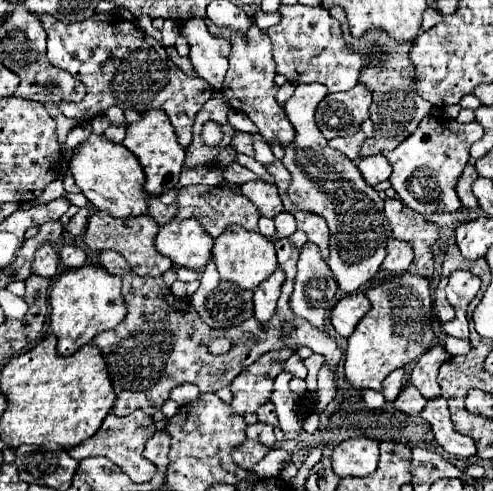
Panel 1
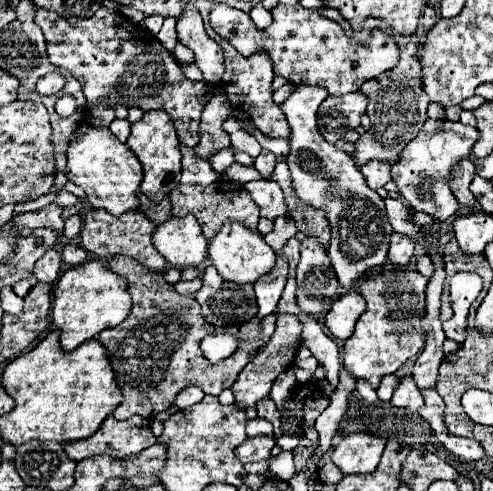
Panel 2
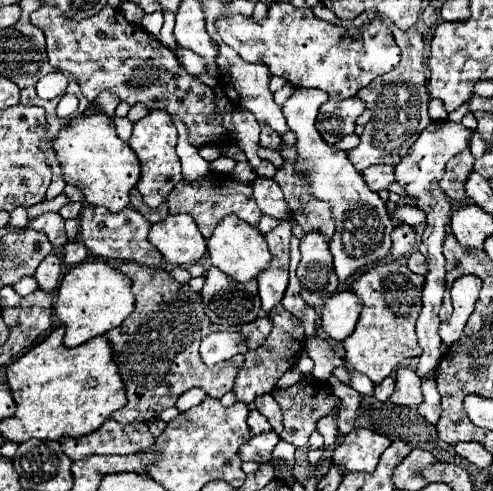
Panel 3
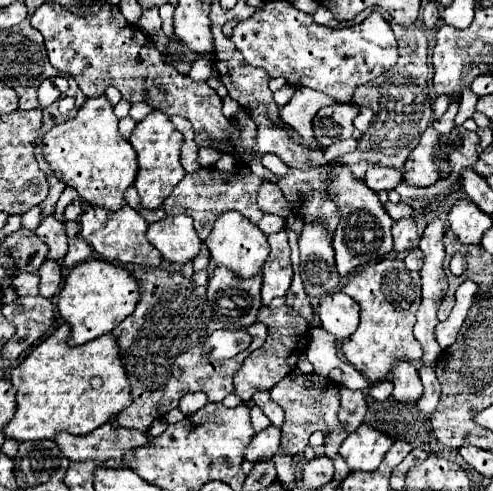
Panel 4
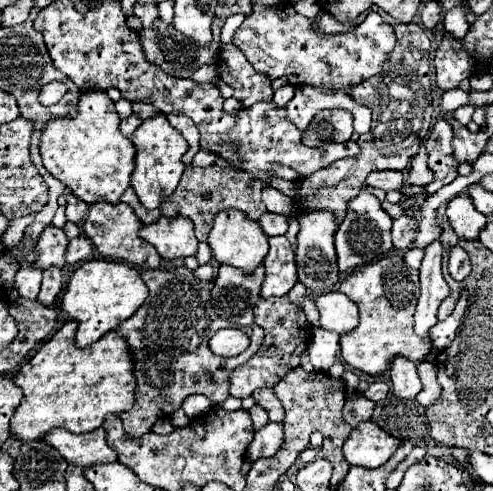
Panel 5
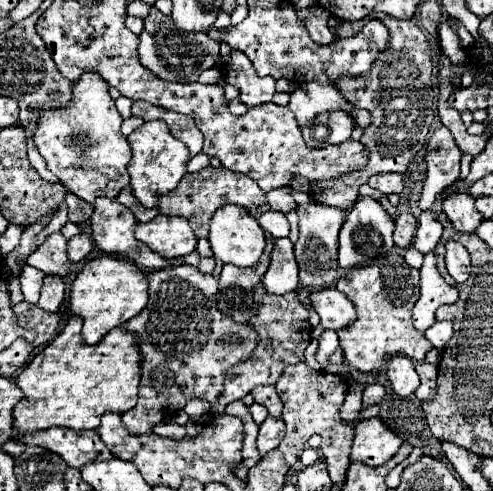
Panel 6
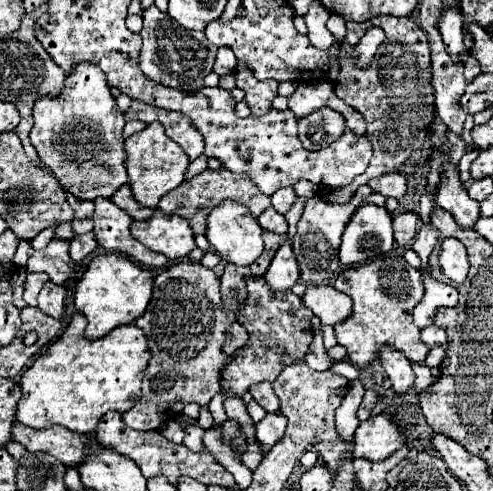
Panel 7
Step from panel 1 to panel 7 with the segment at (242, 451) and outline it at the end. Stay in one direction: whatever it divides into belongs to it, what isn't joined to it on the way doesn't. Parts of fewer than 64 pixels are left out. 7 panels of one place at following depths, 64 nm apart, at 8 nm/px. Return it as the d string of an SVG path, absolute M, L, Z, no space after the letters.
M266 414L266 418L256 424L256 438L260 446L272 448L284 436L286 422L288 420L282 414Z

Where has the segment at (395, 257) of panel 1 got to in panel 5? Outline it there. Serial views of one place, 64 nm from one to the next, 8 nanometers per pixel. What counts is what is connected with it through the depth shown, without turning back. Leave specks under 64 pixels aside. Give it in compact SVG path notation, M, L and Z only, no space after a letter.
M400 216L398 220L394 220L392 226L392 242L396 250L408 250L412 248L412 242L416 240L416 220L412 216Z

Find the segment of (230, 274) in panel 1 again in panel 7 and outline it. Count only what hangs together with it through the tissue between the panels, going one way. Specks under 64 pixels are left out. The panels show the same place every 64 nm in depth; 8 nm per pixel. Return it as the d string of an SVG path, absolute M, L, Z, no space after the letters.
M222 202L218 204L210 216L208 216L208 232L206 232L206 238L214 250L214 254L218 254L224 262L232 262L236 266L248 266L252 264L262 248L264 248L264 242L262 242L262 228L258 224L258 220L248 212L246 206L238 204L238 202Z

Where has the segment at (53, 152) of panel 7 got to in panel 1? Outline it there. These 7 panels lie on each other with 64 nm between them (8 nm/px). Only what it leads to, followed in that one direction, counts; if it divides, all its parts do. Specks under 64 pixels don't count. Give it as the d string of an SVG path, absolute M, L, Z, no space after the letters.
M92 134L84 144L74 150L68 164L76 184L94 208L104 210L116 218L130 218L148 212L146 204L150 200L150 194L144 190L144 170L136 156L128 152L122 144L114 144L106 136Z

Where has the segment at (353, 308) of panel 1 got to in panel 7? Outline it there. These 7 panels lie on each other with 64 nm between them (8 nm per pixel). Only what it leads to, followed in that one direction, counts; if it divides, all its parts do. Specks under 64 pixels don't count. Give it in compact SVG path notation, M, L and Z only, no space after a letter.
M308 286L302 302L328 326L340 324L352 314L352 300L332 286Z

